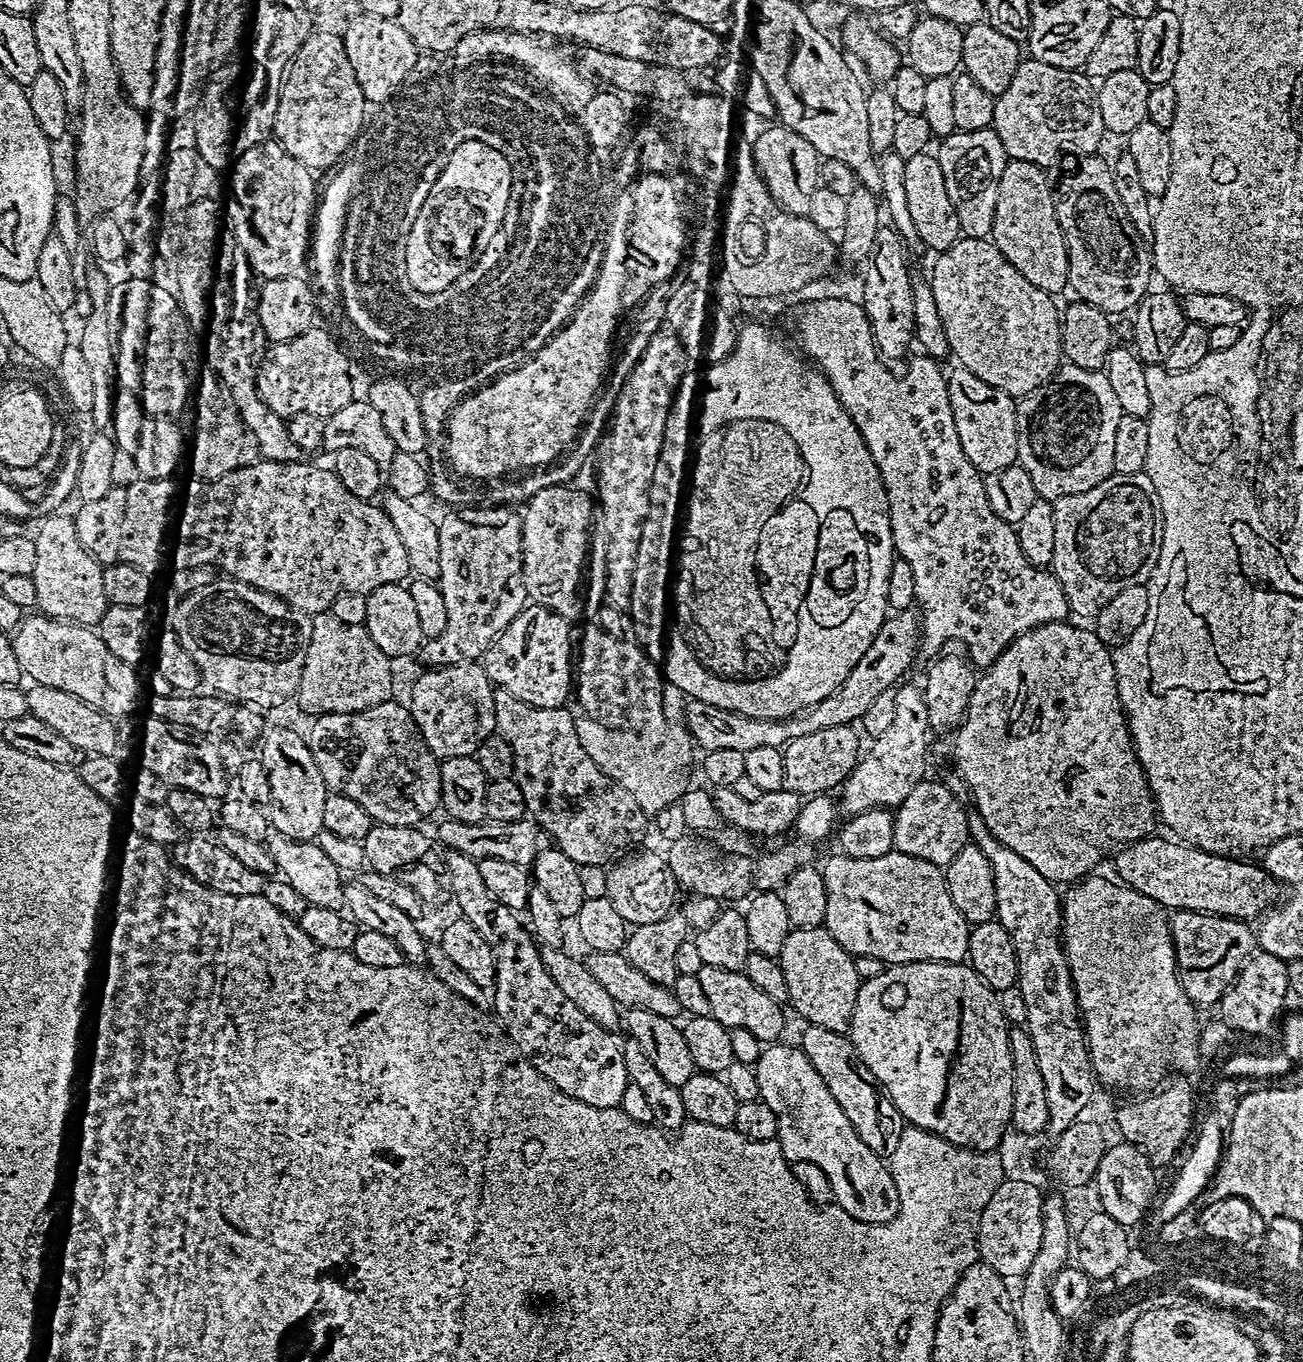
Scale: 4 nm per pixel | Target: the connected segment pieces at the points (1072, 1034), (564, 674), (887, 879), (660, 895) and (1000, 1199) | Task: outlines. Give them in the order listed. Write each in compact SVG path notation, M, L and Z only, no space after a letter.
M976 811L968 812L968 835L971 843L977 844L986 854L990 862L990 870L994 874L994 902L996 903L995 919L1010 934L1010 942L1014 942L1014 954L1018 962L1018 993L1024 999L1024 1029L1032 1044L1038 1061L1038 1070L1042 1073L1042 1080L1046 1089L1046 1104L1049 1125L1057 1126L1057 1131L1064 1131L1076 1119L1079 1119L1086 1104L1092 1098L1096 1082L1091 1068L1087 1041L1084 1039L1082 1013L1076 1005L1076 988L1072 985L1072 972L1068 969L1068 957L1064 954L1062 943L1062 896L1057 885L1042 878L1026 858L1021 858L1010 850L982 822Z
M529 603L496 636L482 657L482 667L488 679L498 688L510 690L514 698L539 708L563 708L574 692L574 632L568 629L570 620L542 604Z
M895 850L869 860L835 855L822 864L826 882L823 927L853 957L869 956L884 966L923 960L958 964L967 957L970 926L950 899L941 865Z
M660 853L628 854L613 863L607 871L607 898L614 910L630 926L654 923L675 907L678 887L667 859Z
M1005 1178L980 1211L980 1223L976 1226L979 1259L1005 1278L1023 1277L1042 1241L1044 1198L1030 1181L1024 1179Z

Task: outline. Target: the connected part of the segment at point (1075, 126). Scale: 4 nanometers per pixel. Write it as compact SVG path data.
M1031 58L1021 59L1014 78L1010 78L1010 86L995 97L992 115L991 127L995 128L1008 159L1048 166L1052 159L1065 154L1093 155L1106 133L1093 89L1088 89L1087 82L1079 71L1046 66L1046 62Z

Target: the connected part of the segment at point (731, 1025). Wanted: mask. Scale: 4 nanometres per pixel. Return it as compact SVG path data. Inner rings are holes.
M704 964L698 970L696 977L702 984L707 1001L710 1002L711 1016L722 1022L722 1026L726 1026L729 1030L741 1028L742 1031L749 1032L754 1039L764 1040L760 1042L776 1042L783 1037L780 1036L784 1032L782 1004L754 986L744 972L731 972L722 970L718 966Z

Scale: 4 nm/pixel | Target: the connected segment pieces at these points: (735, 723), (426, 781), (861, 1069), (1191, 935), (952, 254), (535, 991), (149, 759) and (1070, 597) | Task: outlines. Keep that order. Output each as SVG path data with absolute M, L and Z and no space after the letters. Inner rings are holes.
M915 611L892 612L878 630L874 642L866 646L866 654L858 658L854 670L822 702L796 712L784 720L750 718L734 710L722 710L722 706L710 706L710 702L689 699L684 704L684 724L692 736L697 749L710 750L754 750L757 746L774 746L783 749L789 740L803 738L806 734L815 734L818 730L827 730L829 726L855 725L863 721L866 710L874 703L874 698L883 692L891 692L905 679L904 671L912 664L916 654L916 644L921 643L920 622Z
M389 698L383 704L370 706L361 712L326 712L313 720L316 721L306 732L306 739L310 754L314 754L314 762L318 762L318 770L322 770L329 793L337 792L346 794L346 798L354 798L354 802L358 802L375 823L390 826L419 825L423 816L441 807L438 758L426 746L407 708Z
M808 1024L805 1029L798 1039L798 1047L806 1054L806 1058L810 1058L810 1066L818 1070L822 1082L826 1082L826 1090L834 1094L834 1102L842 1106L842 1114L850 1118L850 1126L854 1126L858 1138L862 1138L862 1142L866 1142L874 1154L882 1158L890 1157L894 1154L902 1129L902 1117L894 1102L884 1093L874 1074L870 1074L845 1033L826 1030L826 1026L813 1024Z
M1173 911L1170 927L1176 970L1186 998L1197 1006L1217 1005L1238 975L1241 964L1257 947L1255 931L1243 920L1207 916L1201 912Z
M961 238L955 244L943 249L932 264L930 283L938 315L945 327L951 355L957 356L959 363L968 368L982 382L990 382L998 390L1013 398L1025 396L1042 386L1060 369L1062 353L1060 346L1061 309L1049 293L1038 290L996 249L991 239L970 240Z
M449 851L447 853L447 855L448 855L448 857L446 857L445 860L442 860L442 864L443 864L443 867L446 869L446 880L447 880L447 883L450 885L450 896L453 896L453 898L456 899L456 904L458 907L460 907L459 915L461 917L463 917L463 919L468 920L470 922L470 926L474 926L474 930L478 930L478 934L482 934L482 938L486 938L486 946L490 946L490 950L494 954L494 966L496 967L496 982L494 985L494 991L491 993L490 1000L491 1000L492 1004L493 1004L493 1002L496 1003L496 1008L494 1007L494 1015L495 1015L496 1019L499 1020L501 1026L503 1026L504 1033L506 1033L506 1035L509 1036L514 1041L514 1043L518 1046L518 1050L522 1050L522 1054L524 1055L524 1057L527 1060L529 1060L532 1063L532 1065L534 1066L534 1070L538 1070L538 1074L542 1074L550 1082L554 1082L554 1086L558 1086L558 1090L562 1090L562 1094L566 1094L570 1098L578 1098L578 1102L586 1102L586 1106L598 1106L599 1108L619 1108L620 1103L622 1102L622 1096L623 1096L623 1094L626 1093L626 1088L627 1088L628 1084L630 1083L629 1078L628 1078L628 1074L627 1074L627 1070L626 1070L626 1063L623 1062L623 1050L621 1048L621 1041L619 1039L615 1040L614 1037L616 1037L616 1036L613 1035L613 1033L611 1031L608 1031L607 1029L600 1026L598 1024L598 1022L592 1021L590 1018L588 1018L586 1016L586 1014L584 1014L582 1012L582 1010L580 1010L578 1008L578 1006L574 1006L574 1004L572 1002L570 1002L569 998L566 998L566 996L562 992L561 987L559 987L557 985L557 983L554 982L553 978L547 972L546 966L543 965L543 960L540 957L540 948L538 947L537 941L534 939L532 932L529 931L529 929L526 927L525 921L523 919L521 919L521 917L519 915L517 915L517 913L511 912L511 910L509 910L509 908L507 908L506 906L502 906L502 902L498 902L498 898L494 898L494 894L490 894L489 888L486 887L486 882L482 882L482 874L478 874L478 863L477 863L477 861L468 857L466 854L462 854L462 853L458 853L458 852L454 852L454 851Z
M151 714L137 726L136 732L140 735L140 764L149 768L158 778L165 780L173 788L185 788L200 794L208 801L216 802L229 795L228 781L230 775L223 768L222 759L215 743L208 741L204 734L188 734L183 740L181 733L174 730L160 716ZM177 732L177 733L176 733Z
M1136 472L1132 476L1110 475L1098 486L1086 490L1082 494L1070 494L1054 501L1054 558L1050 571L1062 586L1062 594L1066 596L1068 611L1073 617L1088 616L1095 618L1114 598L1126 590L1126 586L1147 585L1148 579L1158 562L1160 543L1162 542L1162 510L1158 502L1158 494L1154 490L1154 482L1144 472Z

